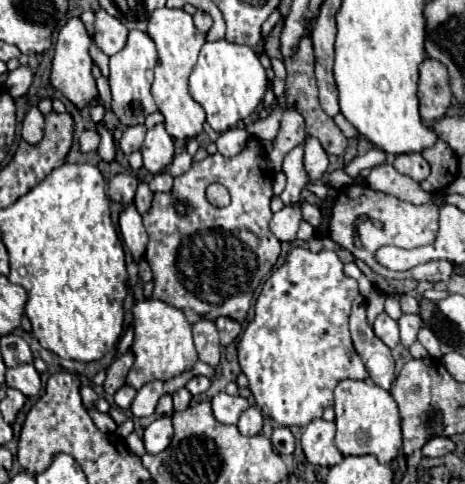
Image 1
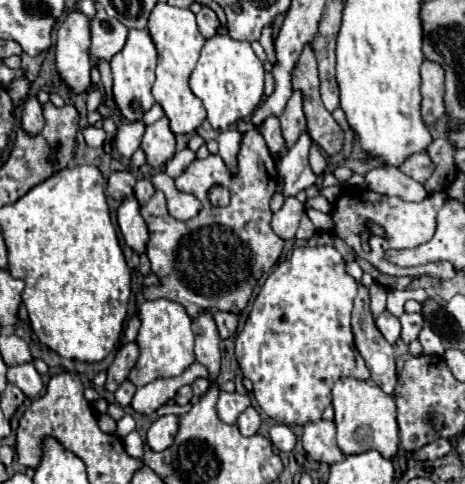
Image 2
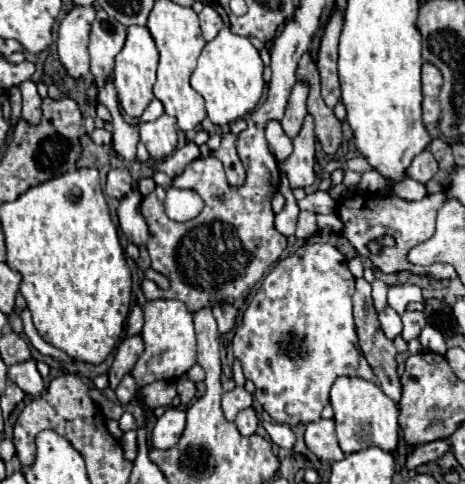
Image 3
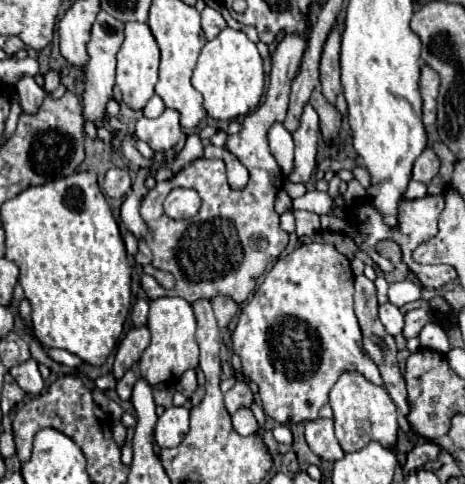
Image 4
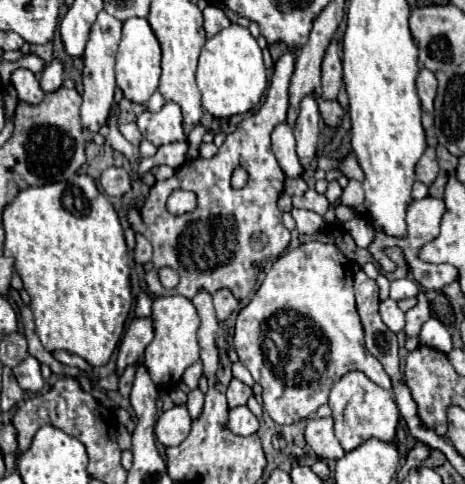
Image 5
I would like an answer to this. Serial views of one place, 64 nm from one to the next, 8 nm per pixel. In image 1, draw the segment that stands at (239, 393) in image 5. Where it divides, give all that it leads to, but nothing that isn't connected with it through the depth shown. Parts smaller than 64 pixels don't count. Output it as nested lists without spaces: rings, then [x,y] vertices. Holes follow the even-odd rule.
[[[220,392],[212,398],[212,414],[220,424],[236,424],[240,414],[248,408],[248,400],[242,396],[228,396],[226,392]]]

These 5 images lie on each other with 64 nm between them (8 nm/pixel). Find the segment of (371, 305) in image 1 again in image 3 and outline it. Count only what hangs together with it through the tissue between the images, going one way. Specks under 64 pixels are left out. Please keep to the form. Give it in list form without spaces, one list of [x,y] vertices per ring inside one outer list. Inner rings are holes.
[[[380,280],[372,282],[372,300],[374,300],[376,312],[380,312],[386,306],[386,292],[388,292],[388,286],[384,282]]]

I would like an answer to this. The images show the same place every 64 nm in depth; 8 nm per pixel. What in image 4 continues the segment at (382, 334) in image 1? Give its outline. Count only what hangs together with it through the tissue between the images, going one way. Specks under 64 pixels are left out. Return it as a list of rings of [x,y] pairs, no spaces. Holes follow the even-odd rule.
[[[390,302],[380,306],[380,322],[384,324],[384,328],[386,328],[386,332],[390,336],[400,334],[402,328],[404,328],[404,316],[402,316],[402,312],[396,306],[392,306]]]

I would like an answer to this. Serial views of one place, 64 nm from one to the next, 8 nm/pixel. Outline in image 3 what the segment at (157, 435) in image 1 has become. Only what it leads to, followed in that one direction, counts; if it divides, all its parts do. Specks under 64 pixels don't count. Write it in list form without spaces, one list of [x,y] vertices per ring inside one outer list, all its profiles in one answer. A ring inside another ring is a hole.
[[[168,410],[160,416],[152,428],[150,444],[158,450],[168,450],[176,440],[180,440],[180,432],[184,432],[184,412],[182,410]]]

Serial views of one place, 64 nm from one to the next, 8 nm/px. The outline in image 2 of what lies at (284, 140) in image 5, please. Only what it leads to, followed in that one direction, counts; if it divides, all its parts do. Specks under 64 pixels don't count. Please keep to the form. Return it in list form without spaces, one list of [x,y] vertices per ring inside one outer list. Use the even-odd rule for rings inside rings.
[[[276,116],[266,118],[260,126],[256,126],[256,130],[264,136],[264,140],[266,140],[272,154],[284,154],[286,152],[284,138],[282,138],[282,132],[280,132],[280,122],[278,122]]]

